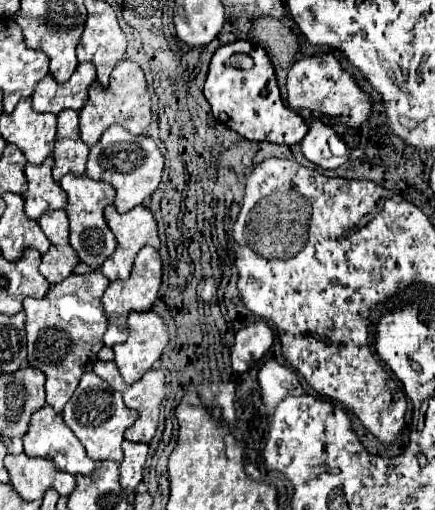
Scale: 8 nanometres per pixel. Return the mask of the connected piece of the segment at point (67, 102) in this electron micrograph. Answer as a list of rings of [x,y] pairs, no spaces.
[[[80,64],[72,78],[60,86],[50,74],[36,84],[32,94],[32,106],[36,112],[58,114],[62,110],[80,112],[88,100],[88,88],[96,80],[92,66]]]

